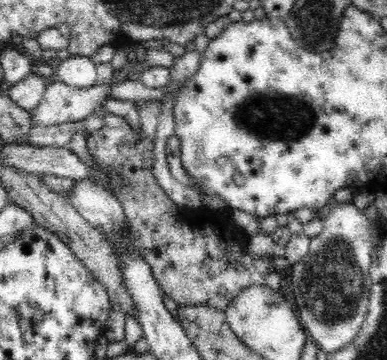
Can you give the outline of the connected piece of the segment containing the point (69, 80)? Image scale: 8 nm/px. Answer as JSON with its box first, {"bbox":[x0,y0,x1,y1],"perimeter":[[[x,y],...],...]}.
{"bbox":[56,55,96,89],"perimeter":[[[70,55],[60,60],[56,80],[77,89],[87,89],[96,84],[96,63],[90,57]]]}

